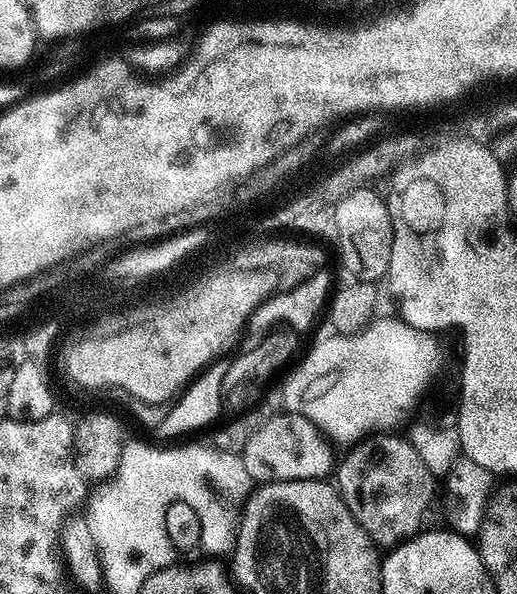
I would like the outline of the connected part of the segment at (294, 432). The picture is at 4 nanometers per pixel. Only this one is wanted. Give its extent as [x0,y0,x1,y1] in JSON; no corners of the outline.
[240,413,335,484]

